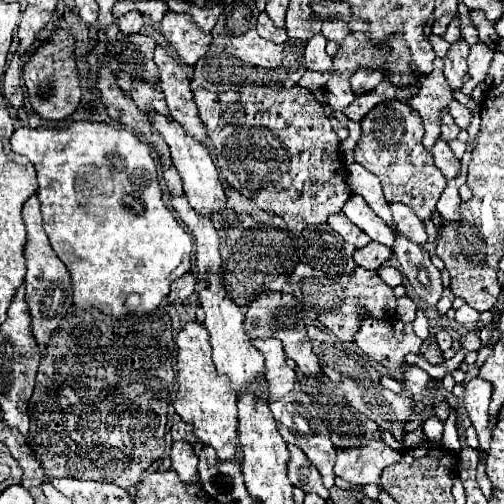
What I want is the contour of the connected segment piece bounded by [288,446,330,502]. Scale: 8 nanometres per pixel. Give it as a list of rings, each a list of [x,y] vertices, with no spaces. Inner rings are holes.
[[[288,446],[290,462],[288,462],[288,478],[296,488],[302,488],[306,494],[316,492],[326,502],[330,502],[330,492],[324,488],[320,472],[306,460],[304,452],[296,446]]]

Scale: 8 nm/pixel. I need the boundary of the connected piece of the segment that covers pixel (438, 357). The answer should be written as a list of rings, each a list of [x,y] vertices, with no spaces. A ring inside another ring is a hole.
[[[430,338],[424,346],[424,358],[430,362],[430,364],[442,364],[444,358],[442,358],[442,350],[436,346],[436,342]]]

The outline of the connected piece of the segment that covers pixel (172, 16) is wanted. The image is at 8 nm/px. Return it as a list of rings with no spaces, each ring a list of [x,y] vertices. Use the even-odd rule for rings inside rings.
[[[167,11],[160,22],[160,34],[186,66],[194,66],[212,44],[212,34],[202,32],[188,13]]]

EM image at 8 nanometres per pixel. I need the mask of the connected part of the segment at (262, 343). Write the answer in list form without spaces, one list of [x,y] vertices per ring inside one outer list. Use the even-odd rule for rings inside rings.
[[[262,338],[262,340],[252,340],[252,346],[264,354],[266,358],[266,380],[270,384],[270,396],[268,402],[280,400],[286,392],[294,388],[296,374],[292,368],[286,364],[286,354],[282,348],[280,340],[274,338]]]

